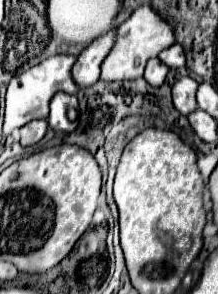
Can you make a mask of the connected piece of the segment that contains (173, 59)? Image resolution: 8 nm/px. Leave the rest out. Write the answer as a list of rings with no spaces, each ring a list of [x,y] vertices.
[[[173,44],[171,48],[163,50],[159,54],[159,60],[163,64],[167,64],[169,68],[183,68],[185,66],[185,54],[183,54],[183,48],[179,44]]]

